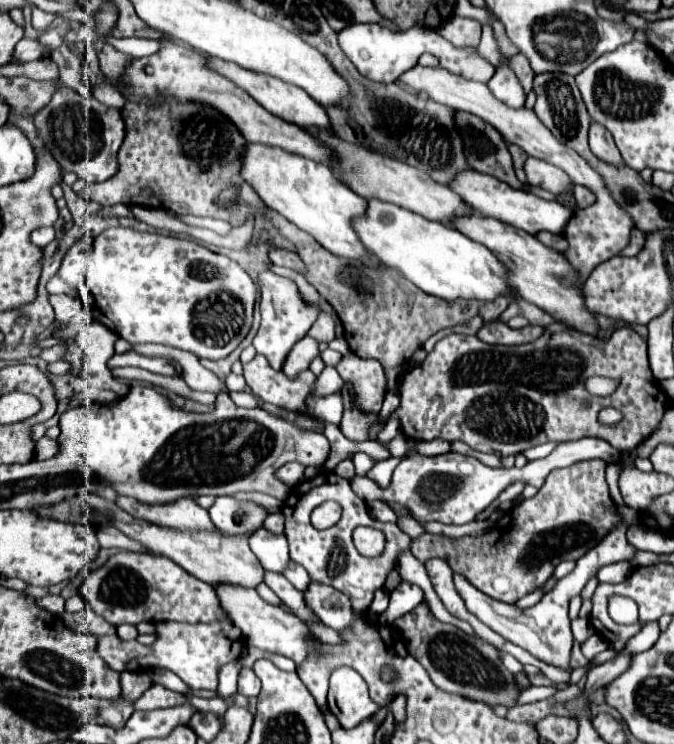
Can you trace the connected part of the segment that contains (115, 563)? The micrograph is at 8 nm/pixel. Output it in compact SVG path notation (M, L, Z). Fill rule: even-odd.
M114 553L102 567L90 571L78 591L88 609L110 625L138 625L140 621L184 621L210 623L226 617L212 585L184 573L174 561L150 553Z

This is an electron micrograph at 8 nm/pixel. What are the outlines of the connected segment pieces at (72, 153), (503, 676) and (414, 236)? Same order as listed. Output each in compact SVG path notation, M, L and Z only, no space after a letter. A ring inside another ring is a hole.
M60 89L50 103L34 115L38 139L56 157L62 171L72 171L86 183L106 181L116 173L116 153L124 139L124 121L118 109L106 107L96 99L86 101L74 89Z
M418 605L414 611L396 619L396 629L406 637L408 651L412 657L426 669L432 683L448 693L458 693L470 697L474 701L484 701L490 707L506 707L512 709L520 697L520 689L516 689L514 675L504 669L500 661L500 651L482 641L480 637L466 635L458 627L450 623L438 621L428 605Z
M370 199L364 217L352 217L352 229L360 235L362 245L382 263L398 269L422 291L440 299L454 301L462 297L492 301L510 291L504 265L484 245L474 243L460 231L424 219L404 207Z

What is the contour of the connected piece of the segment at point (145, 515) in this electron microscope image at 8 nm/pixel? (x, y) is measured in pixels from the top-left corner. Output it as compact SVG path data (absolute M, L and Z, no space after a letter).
M118 497L116 503L130 513L132 517L146 519L156 525L174 527L174 529L212 529L208 511L202 509L194 499L182 497L176 505L140 505L132 497Z

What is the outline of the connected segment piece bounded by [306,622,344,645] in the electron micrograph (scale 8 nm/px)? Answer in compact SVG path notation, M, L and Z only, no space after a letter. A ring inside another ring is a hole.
M306 622L307 626L310 628L312 633L316 635L317 638L323 643L328 643L331 645L336 645L344 643L342 638L339 637L339 633L332 628L328 628L322 622L319 623L309 623Z

